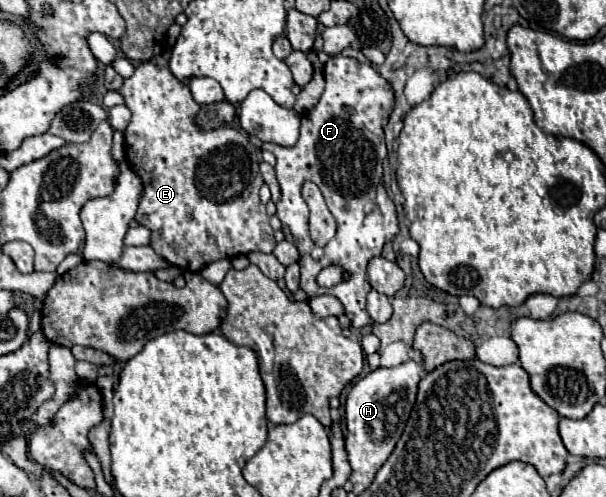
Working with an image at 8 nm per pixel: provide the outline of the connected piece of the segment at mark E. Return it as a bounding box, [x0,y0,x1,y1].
[119,56,277,272]

